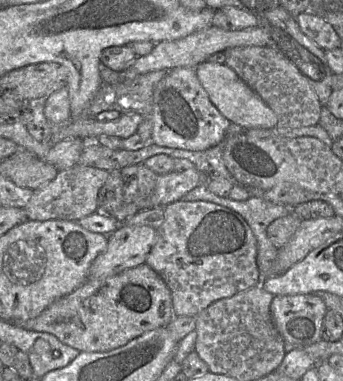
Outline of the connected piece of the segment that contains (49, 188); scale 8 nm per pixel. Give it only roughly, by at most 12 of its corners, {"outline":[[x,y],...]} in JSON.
{"outline":[[75,165],[34,190],[28,220],[78,221],[109,177]]}

